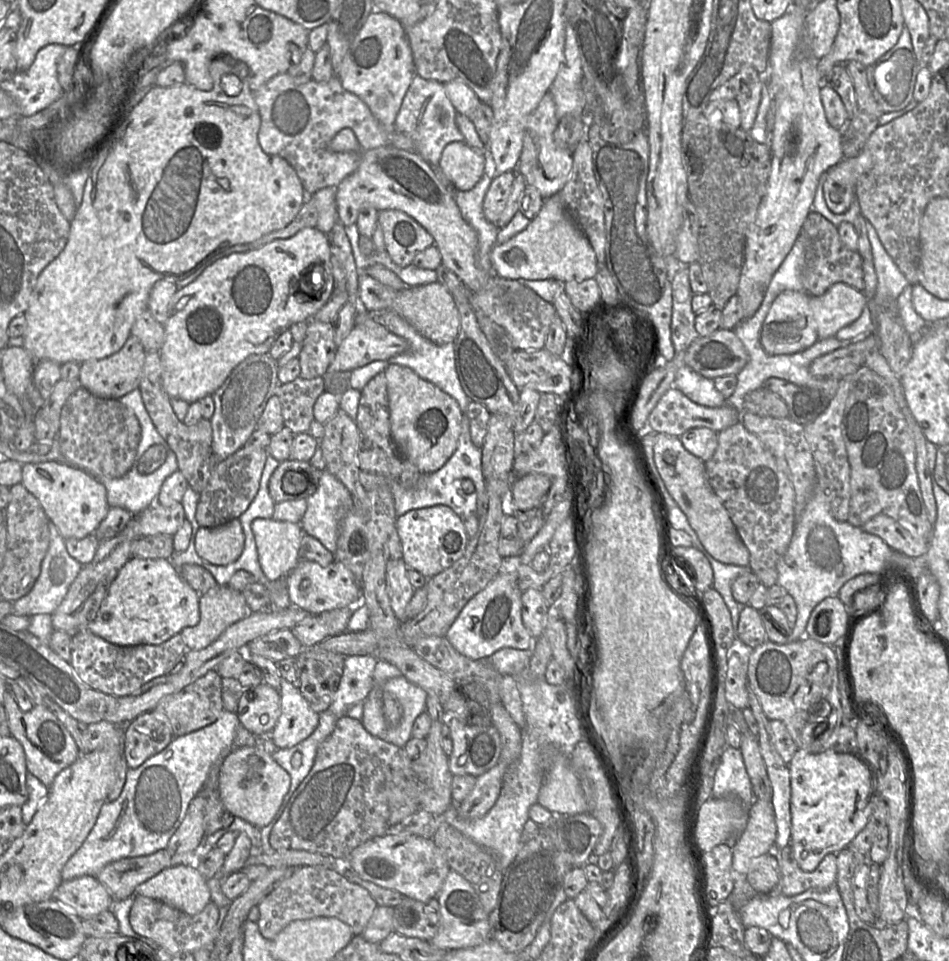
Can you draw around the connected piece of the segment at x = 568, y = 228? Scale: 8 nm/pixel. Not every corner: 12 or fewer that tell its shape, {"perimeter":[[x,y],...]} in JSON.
{"perimeter":[[559,194],[490,252],[506,279],[595,278],[597,258]]}

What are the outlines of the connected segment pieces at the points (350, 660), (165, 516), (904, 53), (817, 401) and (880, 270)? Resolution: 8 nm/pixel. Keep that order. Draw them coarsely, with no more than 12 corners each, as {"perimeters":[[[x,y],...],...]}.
{"perimeters":[[[373,655],[345,657],[329,707],[336,719],[374,686]],[[159,503],[132,517],[115,537],[101,541],[103,561],[124,541],[173,536],[185,521],[181,503]],[[904,26],[866,67],[883,113],[912,101],[920,61]],[[769,378],[762,388],[778,395],[789,418],[812,423],[830,402],[818,390]],[[866,228],[878,280],[874,301],[897,299],[910,284]]]}

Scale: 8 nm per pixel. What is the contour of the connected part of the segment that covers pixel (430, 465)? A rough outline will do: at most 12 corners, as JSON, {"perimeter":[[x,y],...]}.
{"perimeter":[[412,369],[384,371],[391,434],[422,473],[458,446],[457,401]]}

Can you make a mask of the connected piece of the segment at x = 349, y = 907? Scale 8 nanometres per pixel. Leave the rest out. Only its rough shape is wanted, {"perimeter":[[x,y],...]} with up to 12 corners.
{"perimeter":[[324,866],[296,867],[257,906],[272,941],[291,922],[337,918],[361,935],[378,904]]}

